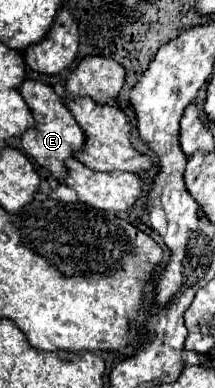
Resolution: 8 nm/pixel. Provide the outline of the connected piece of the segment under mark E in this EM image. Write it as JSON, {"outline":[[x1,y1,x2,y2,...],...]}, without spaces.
{"outline":[[24,80,18,90,20,90,22,98,26,100,26,104,30,106,30,110,34,114,34,120,36,120,36,126,22,136,22,148,30,158,34,158,54,178,62,180,64,172,68,172,68,168,64,168,64,160,74,156,86,144,84,130,76,124,74,116,68,112,66,104,54,92,52,86,44,84,44,82,38,82,38,80]]}

